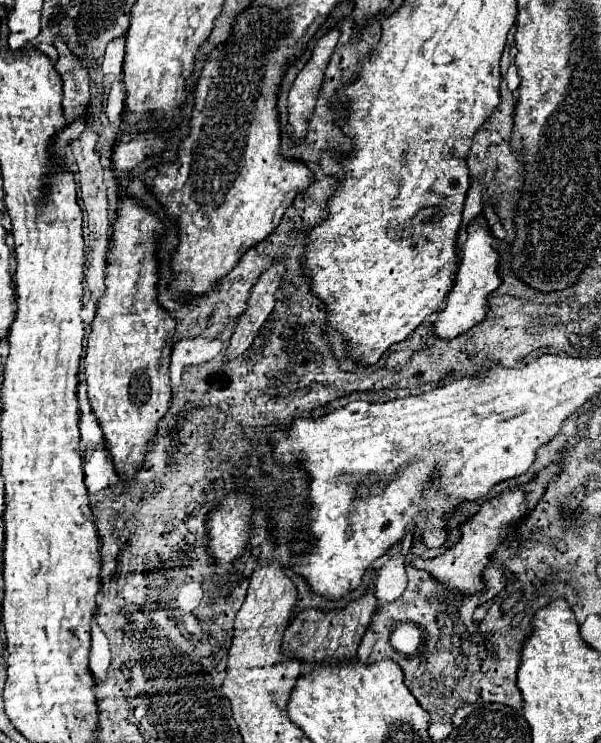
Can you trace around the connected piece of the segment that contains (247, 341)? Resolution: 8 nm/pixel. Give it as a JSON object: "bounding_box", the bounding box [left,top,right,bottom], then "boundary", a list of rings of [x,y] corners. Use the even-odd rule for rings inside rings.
{"bounding_box":[227,262,283,360],"boundary":[[[273,262],[271,268],[265,274],[261,274],[259,282],[251,290],[247,310],[237,320],[237,326],[235,326],[235,332],[233,332],[229,350],[227,350],[227,358],[231,358],[231,360],[237,358],[239,354],[243,354],[247,350],[247,346],[253,344],[263,322],[267,320],[267,316],[271,314],[271,310],[275,306],[275,292],[279,288],[281,274],[283,274],[281,262]]]}

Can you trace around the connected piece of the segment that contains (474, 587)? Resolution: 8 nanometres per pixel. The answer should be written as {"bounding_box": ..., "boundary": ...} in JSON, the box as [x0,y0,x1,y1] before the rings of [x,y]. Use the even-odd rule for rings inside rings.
{"bounding_box":[415,466,559,594],"boundary":[[[551,466],[547,470],[543,470],[533,482],[529,484],[519,484],[515,488],[511,488],[511,492],[505,492],[501,496],[495,496],[491,500],[487,500],[481,510],[473,516],[473,520],[465,522],[461,526],[461,540],[449,548],[443,556],[437,556],[433,560],[421,560],[421,558],[415,558],[415,568],[423,568],[427,570],[433,578],[439,578],[439,582],[443,584],[449,584],[451,588],[459,590],[461,594],[477,594],[485,588],[483,584],[483,578],[481,578],[481,572],[483,568],[487,566],[487,560],[489,560],[489,554],[499,546],[499,542],[507,536],[513,534],[515,530],[515,524],[529,512],[533,510],[533,506],[541,500],[547,484],[557,478],[559,474],[559,466]]]}

